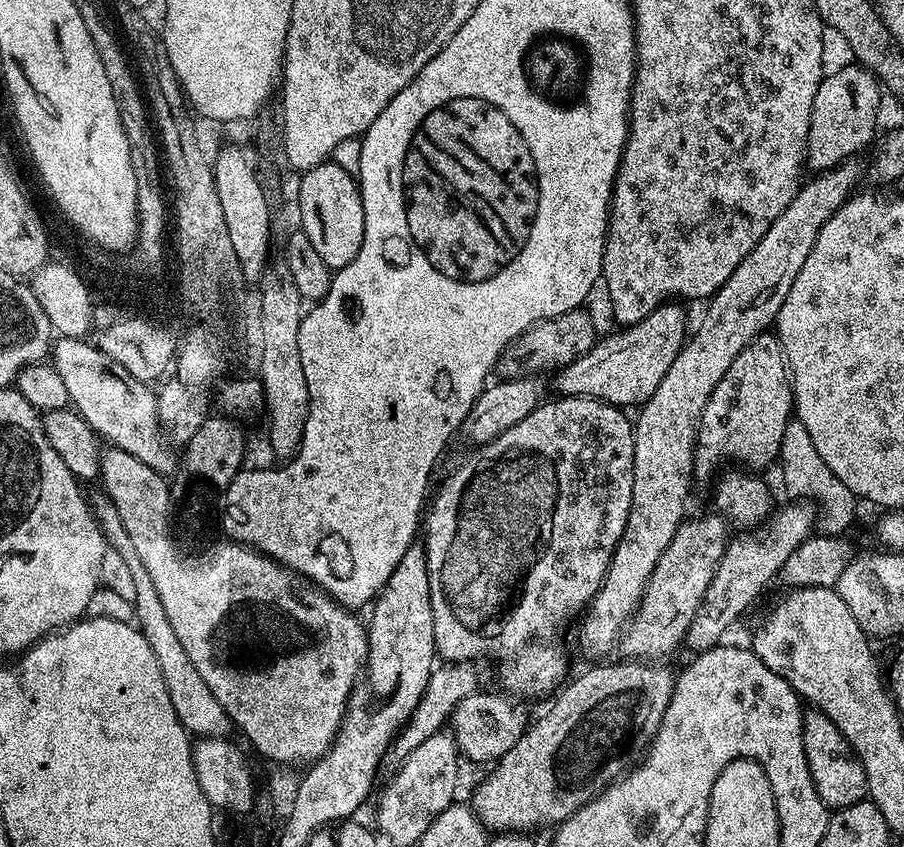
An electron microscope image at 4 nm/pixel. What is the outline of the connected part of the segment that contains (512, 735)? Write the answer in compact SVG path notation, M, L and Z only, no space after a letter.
M479 690L470 693L468 697L458 701L456 708L451 712L450 729L456 745L459 748L459 755L466 761L473 760L476 764L491 765L500 760L530 723L530 716L524 713L524 708L519 699L505 694L503 691L485 692Z

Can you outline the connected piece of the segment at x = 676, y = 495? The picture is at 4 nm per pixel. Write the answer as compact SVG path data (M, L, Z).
M853 158L843 160L837 168L825 168L812 181L801 183L800 190L795 198L790 202L790 206L786 206L786 210L782 210L782 214L778 214L778 218L774 218L774 222L770 226L770 230L766 230L766 234L762 234L762 238L758 242L758 246L754 246L754 250L750 250L750 254L746 254L746 258L742 258L742 262L738 266L738 270L734 270L734 274L730 274L730 278L726 278L726 282L716 292L715 296L707 301L708 309L704 312L704 317L700 320L700 325L695 325L694 331L691 333L690 339L685 343L684 349L678 354L678 358L674 358L674 362L670 365L670 370L666 370L666 378L662 378L662 382L658 382L658 390L654 390L654 394L650 394L650 398L645 404L639 405L638 412L640 417L635 417L634 431L636 441L634 442L634 486L632 487L632 501L630 502L630 514L626 522L626 530L622 534L622 538L616 544L616 549L612 555L610 566L604 575L602 586L597 590L596 597L587 609L584 621L580 624L580 648L588 656L600 656L596 658L604 658L611 648L617 647L620 634L624 631L624 627L628 625L632 615L636 612L641 598L644 596L644 587L650 578L650 574L654 570L654 566L658 566L658 558L662 558L662 550L666 550L666 546L670 546L670 538L674 538L674 534L679 530L682 521L685 519L684 503L688 500L688 487L694 484L694 469L692 467L692 457L696 450L696 427L700 425L700 415L706 406L706 402L710 398L710 394L714 390L714 386L718 386L718 382L722 382L722 374L726 374L726 370L730 370L730 362L734 362L734 358L738 358L738 354L746 345L757 336L767 333L769 329L775 325L778 310L782 310L782 302L786 302L786 294L790 294L790 286L794 286L794 278L798 278L798 270L802 270L802 265L806 263L806 257L810 255L810 250L814 250L814 242L818 238L818 234L822 230L822 226L830 219L837 210L844 205L845 200L853 193L856 183L865 175L866 164L863 159Z

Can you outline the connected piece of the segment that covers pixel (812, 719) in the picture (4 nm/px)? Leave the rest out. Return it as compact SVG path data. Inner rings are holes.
M810 710L803 722L803 746L806 750L807 765L814 778L819 797L830 810L857 804L868 796L868 779L859 756L845 740L845 736L834 726L830 718L821 712Z

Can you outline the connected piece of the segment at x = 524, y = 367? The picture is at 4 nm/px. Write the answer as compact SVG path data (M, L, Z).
M583 309L568 311L553 319L540 320L512 341L497 361L496 370L503 379L516 379L520 376L538 374L549 365L561 368L576 360L582 353L588 352L597 338L598 331L596 332L591 318Z

